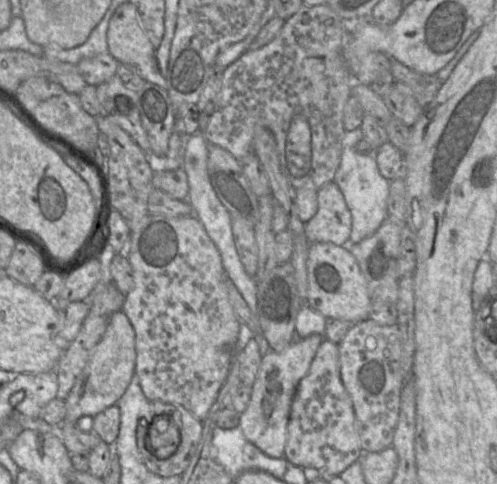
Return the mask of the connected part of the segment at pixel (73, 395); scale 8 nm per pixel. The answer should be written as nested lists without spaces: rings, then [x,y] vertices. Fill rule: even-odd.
[[[119,310],[110,316],[103,336],[94,347],[86,366],[64,400],[66,406],[64,421],[59,427],[54,428],[70,454],[91,452],[100,442],[103,442],[93,432],[80,431],[77,420],[82,416],[94,417],[106,408],[117,404],[131,382],[135,373],[135,364],[135,332],[127,316]]]

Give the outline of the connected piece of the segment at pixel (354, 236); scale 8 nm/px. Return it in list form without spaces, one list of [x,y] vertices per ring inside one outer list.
[[[360,128],[345,131],[341,162],[334,176],[334,182],[343,193],[352,216],[352,230],[348,245],[359,243],[371,236],[387,219],[390,181],[380,173],[375,158],[355,150],[356,143],[362,139],[363,132]]]

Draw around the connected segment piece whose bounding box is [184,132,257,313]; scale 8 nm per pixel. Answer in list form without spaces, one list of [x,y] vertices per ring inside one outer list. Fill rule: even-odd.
[[[197,132],[189,135],[184,161],[184,170],[189,185],[188,202],[193,207],[193,214],[201,221],[208,236],[216,245],[222,259],[223,267],[228,276],[237,287],[251,312],[257,313],[256,280],[245,271],[244,266],[240,261],[232,235],[231,216],[217,197],[211,185],[207,170],[207,160],[208,143],[203,134]]]

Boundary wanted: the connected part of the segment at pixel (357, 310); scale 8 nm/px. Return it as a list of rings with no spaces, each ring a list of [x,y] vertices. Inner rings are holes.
[[[330,242],[309,244],[308,304],[326,318],[336,318],[355,324],[370,319],[371,299],[365,278],[354,255],[343,245]]]

